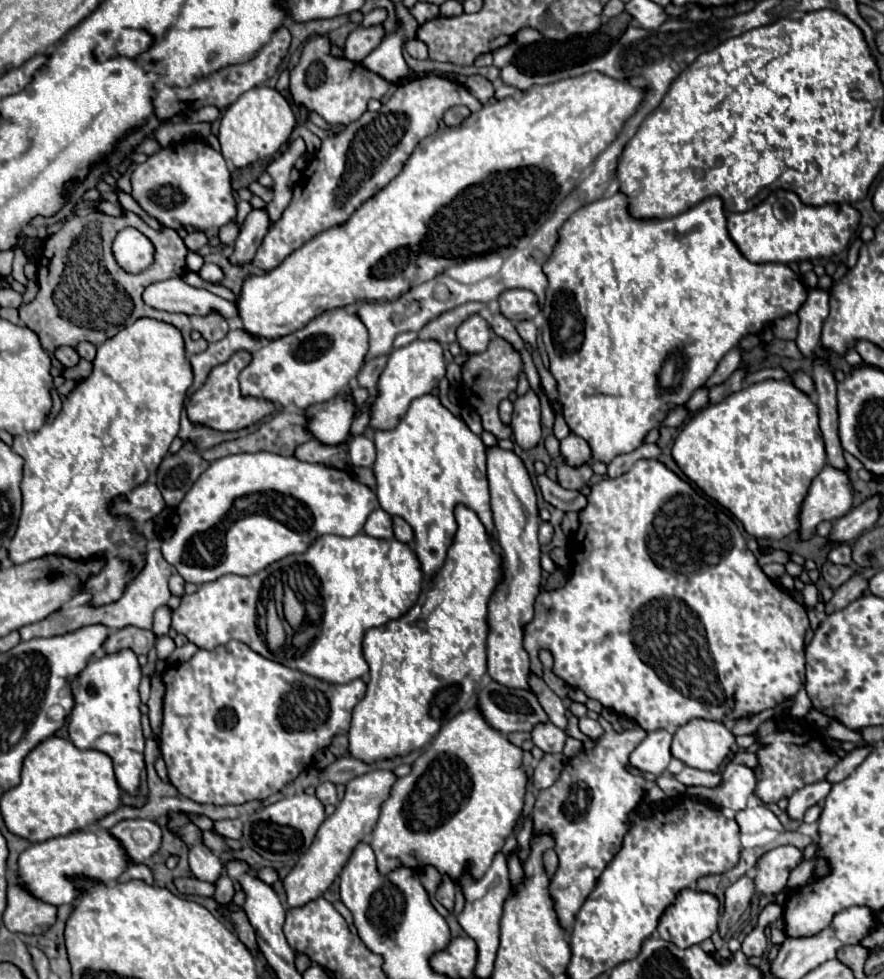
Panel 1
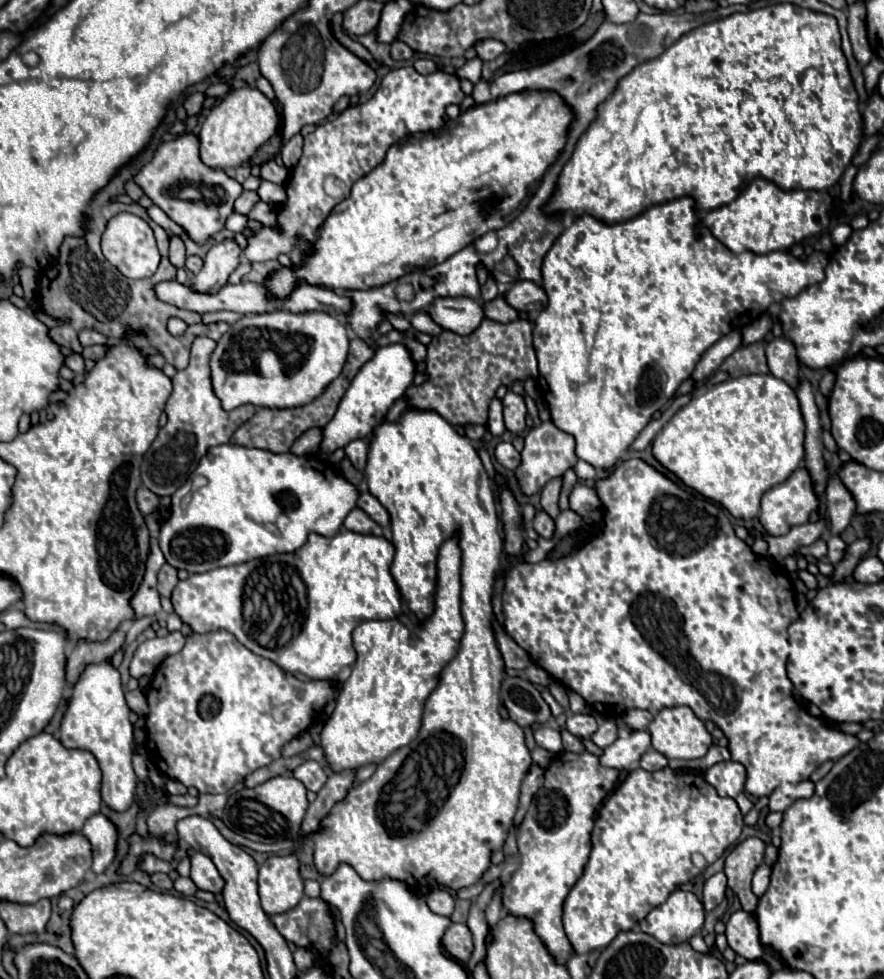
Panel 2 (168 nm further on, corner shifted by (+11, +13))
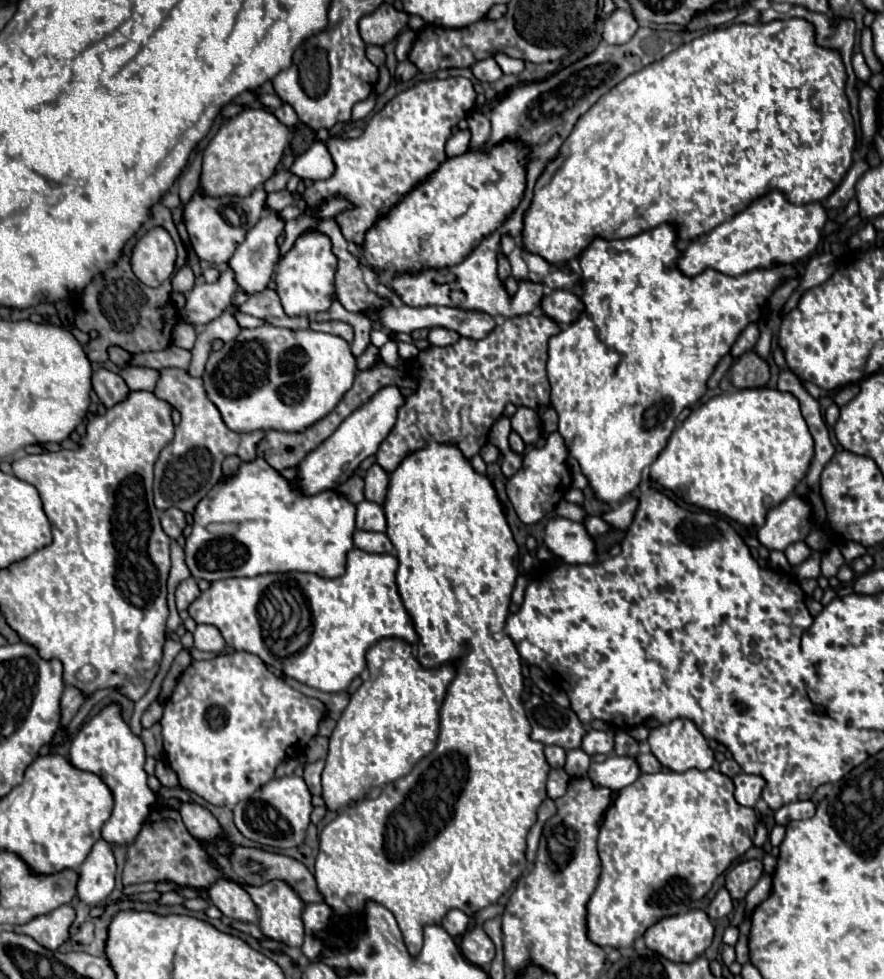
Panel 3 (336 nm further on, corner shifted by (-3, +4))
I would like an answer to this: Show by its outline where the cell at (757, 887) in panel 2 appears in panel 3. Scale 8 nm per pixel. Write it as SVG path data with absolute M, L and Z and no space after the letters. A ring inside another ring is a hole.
M762 876L762 878L758 880L758 884L746 894L746 908L752 910L752 908L756 908L760 902L764 902L764 900L768 898L768 894L770 894L770 888L772 888L772 878L770 878L770 876Z

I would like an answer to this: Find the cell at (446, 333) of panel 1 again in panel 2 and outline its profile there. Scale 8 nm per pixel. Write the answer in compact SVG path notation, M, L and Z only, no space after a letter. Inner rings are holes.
M428 311L414 313L414 315L410 317L410 323L412 323L412 327L414 327L416 331L420 331L420 333L428 333L428 335L440 335L440 333L442 333L442 327L438 327L438 325L434 323L434 319L430 317Z

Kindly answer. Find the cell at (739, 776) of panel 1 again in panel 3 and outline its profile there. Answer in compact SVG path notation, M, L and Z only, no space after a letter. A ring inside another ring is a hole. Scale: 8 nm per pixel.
M740 772L734 776L734 786L736 786L734 792L736 802L742 806L754 806L762 796L762 788L766 786L766 780L762 776Z

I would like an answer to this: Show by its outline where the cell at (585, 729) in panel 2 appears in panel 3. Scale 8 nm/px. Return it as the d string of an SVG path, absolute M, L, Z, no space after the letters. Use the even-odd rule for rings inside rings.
M588 730L588 734L582 740L582 750L588 756L594 754L612 754L614 752L614 736L602 730Z

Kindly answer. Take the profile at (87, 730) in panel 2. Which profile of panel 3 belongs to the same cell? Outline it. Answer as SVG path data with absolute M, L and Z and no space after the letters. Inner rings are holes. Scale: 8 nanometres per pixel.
M118 706L104 708L98 716L84 724L84 728L74 736L70 744L70 762L78 770L100 776L114 796L114 810L102 828L102 838L108 844L132 844L150 814L150 806L156 802L156 794L152 794L146 782L144 744L130 732L128 724L120 716Z

